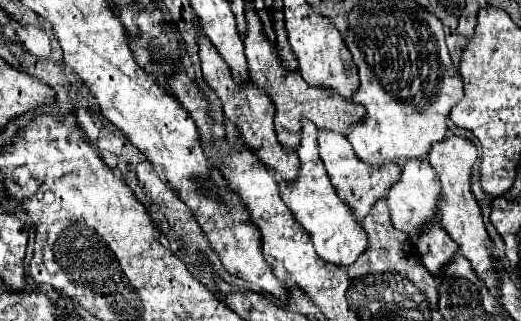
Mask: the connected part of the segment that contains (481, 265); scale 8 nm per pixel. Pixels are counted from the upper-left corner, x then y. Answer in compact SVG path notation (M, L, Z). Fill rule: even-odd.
M449 135L445 143L437 143L429 151L429 163L435 169L445 193L445 201L441 201L441 225L447 231L447 235L459 245L461 255L471 261L473 271L485 283L485 287L497 289L499 277L497 277L497 269L495 269L497 265L493 257L493 241L487 235L481 217L481 207L471 191L471 175L473 175L475 161L477 161L477 147L469 139L455 137L455 135Z

